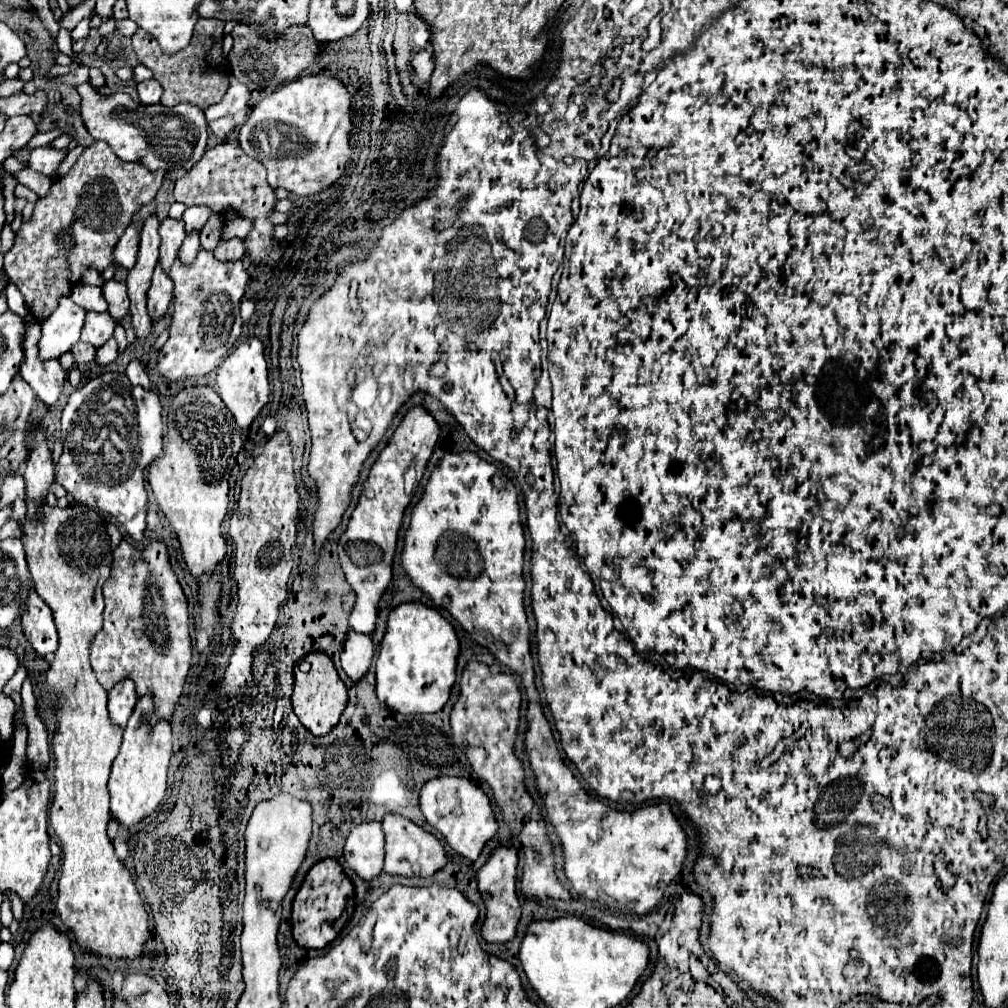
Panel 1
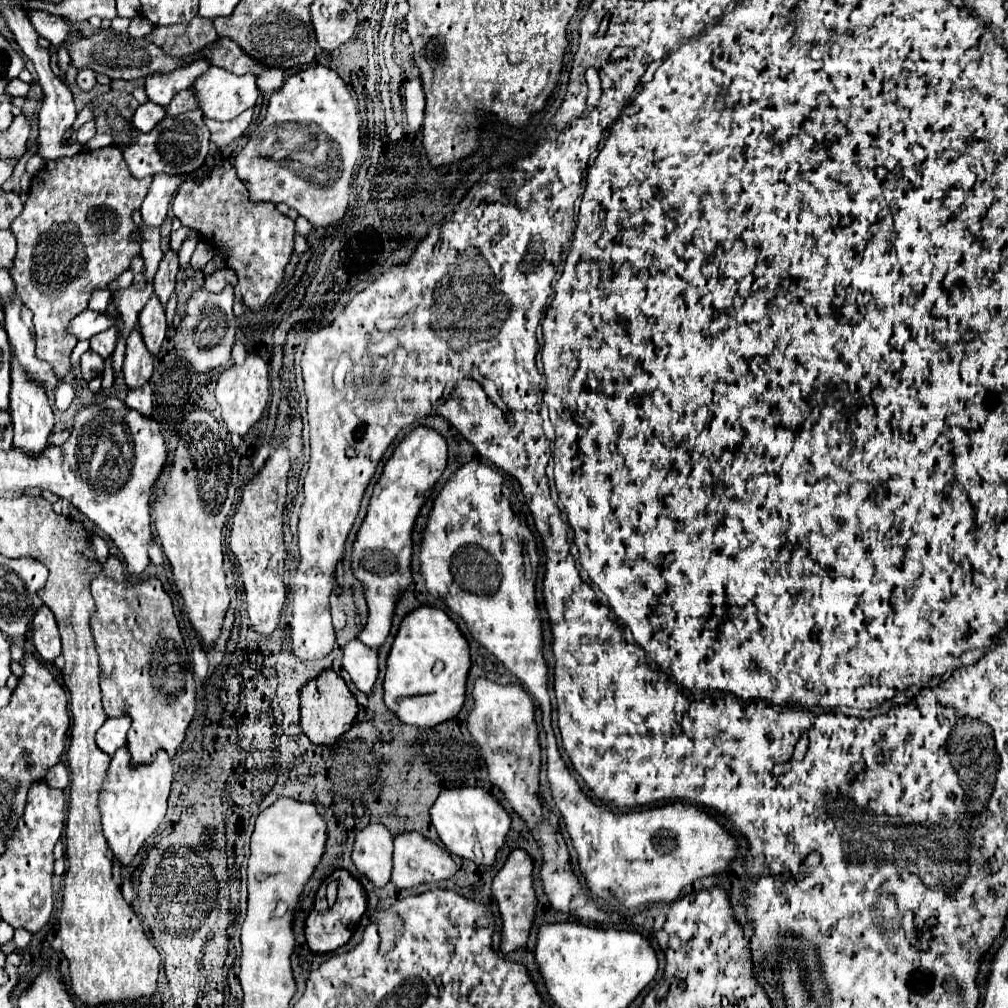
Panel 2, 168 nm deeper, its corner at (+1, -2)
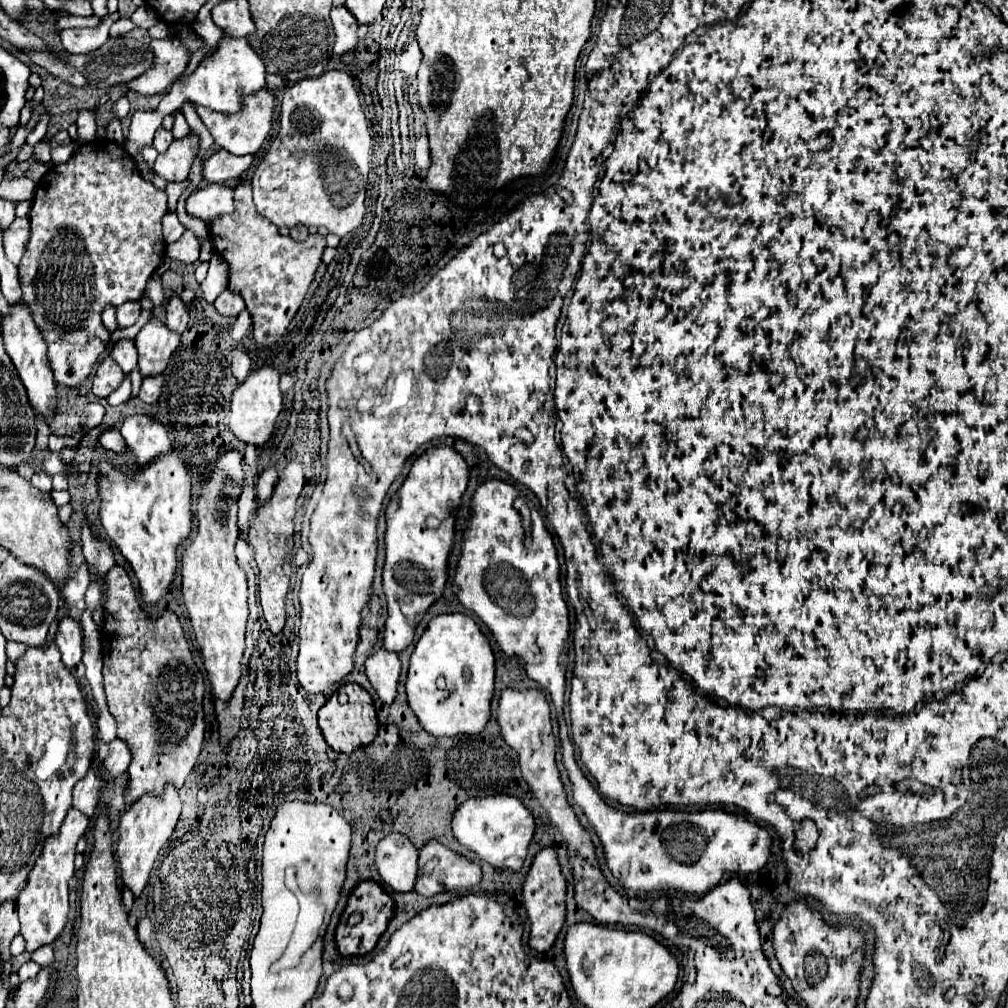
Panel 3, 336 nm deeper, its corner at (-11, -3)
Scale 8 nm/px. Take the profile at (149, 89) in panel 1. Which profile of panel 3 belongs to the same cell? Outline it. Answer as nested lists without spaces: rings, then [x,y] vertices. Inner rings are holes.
[[[158,128],[156,130],[156,136],[154,136],[154,148],[158,150],[158,154],[162,154],[162,152],[166,152],[168,150],[168,146],[174,142],[174,136],[172,136],[172,132],[170,130],[164,130],[164,128]]]

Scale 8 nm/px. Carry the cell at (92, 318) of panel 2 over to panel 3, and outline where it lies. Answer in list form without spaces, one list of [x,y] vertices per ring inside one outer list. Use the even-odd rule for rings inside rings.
[[[126,302],[126,304],[122,304],[116,310],[116,314],[118,314],[120,328],[128,328],[128,326],[132,326],[138,320],[138,316],[140,316],[140,304],[138,302]]]

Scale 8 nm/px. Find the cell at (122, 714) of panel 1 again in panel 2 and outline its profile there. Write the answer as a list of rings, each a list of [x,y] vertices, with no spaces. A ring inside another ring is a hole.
[[[122,715],[118,719],[106,719],[106,723],[96,733],[96,745],[104,753],[114,755],[114,751],[126,743],[128,729],[130,729],[130,717],[126,717],[126,715]]]

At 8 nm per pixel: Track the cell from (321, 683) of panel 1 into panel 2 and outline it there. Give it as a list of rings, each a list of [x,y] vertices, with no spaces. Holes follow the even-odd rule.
[[[326,669],[316,679],[308,681],[300,691],[300,727],[306,737],[316,745],[332,745],[346,733],[358,713],[356,699],[340,675]]]

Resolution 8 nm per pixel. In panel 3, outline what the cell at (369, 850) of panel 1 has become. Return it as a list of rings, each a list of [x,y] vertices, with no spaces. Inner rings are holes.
[[[390,834],[376,848],[376,868],[394,892],[412,892],[418,876],[418,848],[404,834]]]

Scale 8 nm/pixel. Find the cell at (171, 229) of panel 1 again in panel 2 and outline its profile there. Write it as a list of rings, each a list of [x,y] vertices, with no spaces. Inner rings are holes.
[[[170,247],[164,251],[164,257],[160,261],[158,273],[154,277],[154,293],[162,301],[162,305],[168,301],[170,293],[176,285],[176,273],[178,273],[178,253],[170,251]]]

